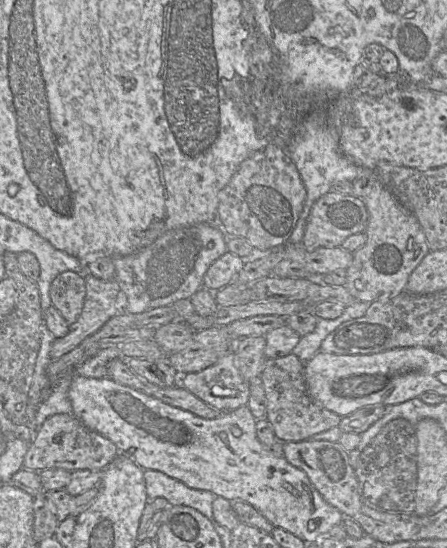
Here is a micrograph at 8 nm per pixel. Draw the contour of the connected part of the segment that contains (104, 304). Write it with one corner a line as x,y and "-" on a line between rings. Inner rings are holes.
89,274
85,276
85,284
86,296
82,312
78,319
69,325
67,334
52,343
52,360
57,360
76,348
117,314
115,302
120,287
116,279
105,281

